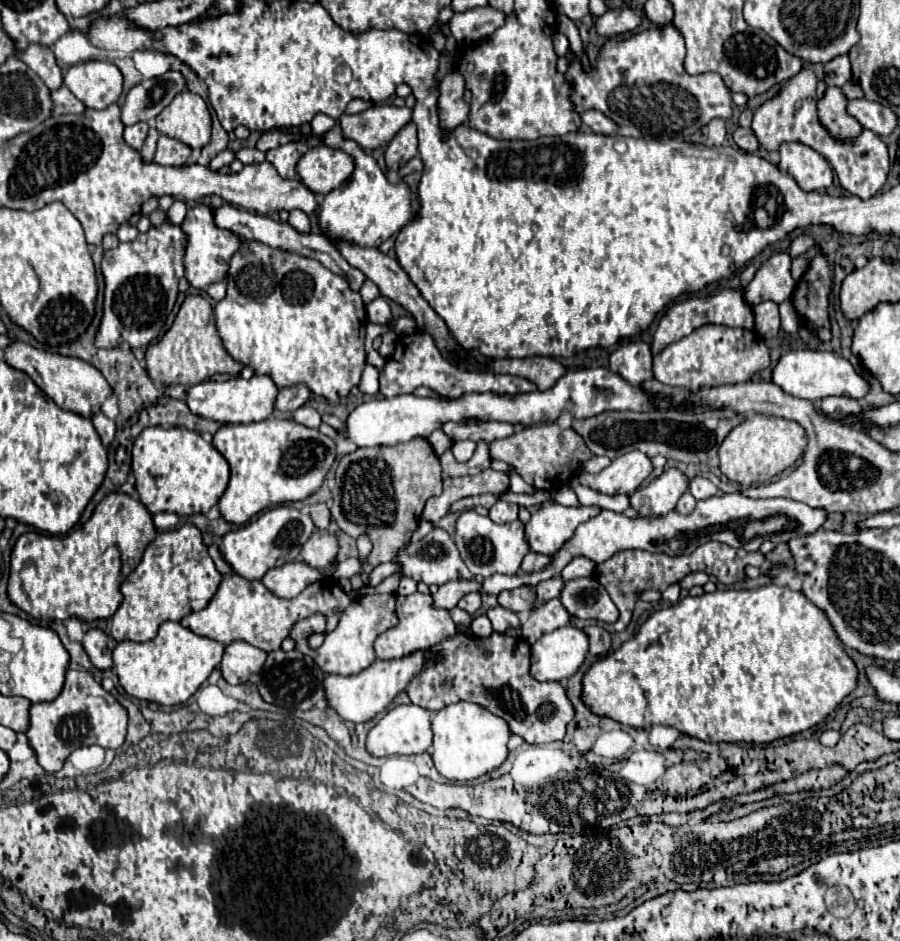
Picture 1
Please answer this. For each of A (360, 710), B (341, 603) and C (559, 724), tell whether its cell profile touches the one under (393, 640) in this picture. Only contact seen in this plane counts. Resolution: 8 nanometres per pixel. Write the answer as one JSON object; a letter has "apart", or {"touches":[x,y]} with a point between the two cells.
{"A":{"touches":[402,656]},"B":"apart","C":{"touches":[444,640]}}

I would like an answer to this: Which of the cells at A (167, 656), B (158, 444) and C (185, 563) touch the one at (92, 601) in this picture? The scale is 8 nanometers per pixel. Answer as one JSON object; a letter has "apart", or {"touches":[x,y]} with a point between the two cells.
{"A":"apart","B":{"touches":[145,506]},"C":{"touches":[130,574]}}

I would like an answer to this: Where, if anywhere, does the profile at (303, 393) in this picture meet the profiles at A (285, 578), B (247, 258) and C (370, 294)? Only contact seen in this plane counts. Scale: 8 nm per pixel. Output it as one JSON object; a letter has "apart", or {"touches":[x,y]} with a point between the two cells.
{"A":"apart","B":{"touches":[298,384]},"C":"apart"}

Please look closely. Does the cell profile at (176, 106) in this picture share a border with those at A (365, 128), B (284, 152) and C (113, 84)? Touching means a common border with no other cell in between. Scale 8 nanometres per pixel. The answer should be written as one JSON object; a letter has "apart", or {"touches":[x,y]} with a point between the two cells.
{"A":"apart","B":"apart","C":"apart"}

